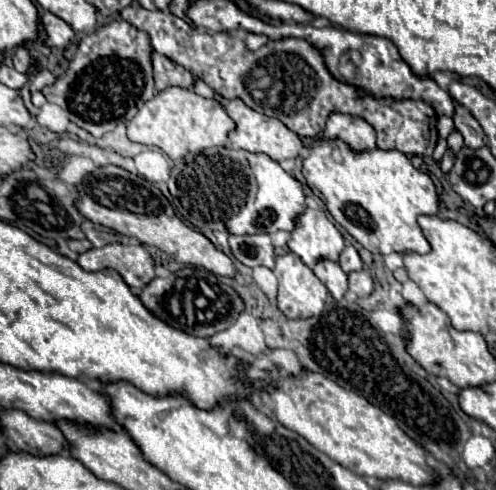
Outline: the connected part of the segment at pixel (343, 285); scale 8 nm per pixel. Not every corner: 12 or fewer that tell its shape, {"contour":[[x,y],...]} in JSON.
{"contour":[[317,262],[313,274],[335,300],[347,292],[347,276],[337,262]]}

